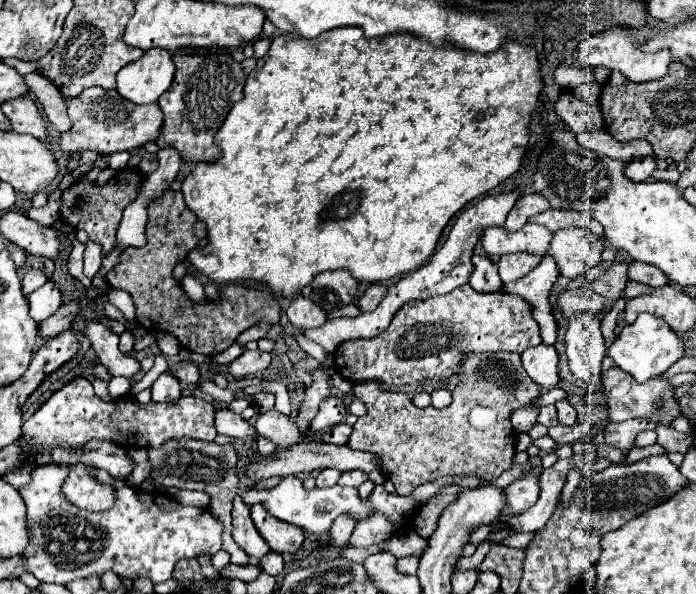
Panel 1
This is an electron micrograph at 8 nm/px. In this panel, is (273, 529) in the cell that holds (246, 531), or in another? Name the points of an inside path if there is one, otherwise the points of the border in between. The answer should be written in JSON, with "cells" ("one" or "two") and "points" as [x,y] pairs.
{"cells":"two","points":[[250,507],[253,523],[256,525],[256,528],[258,529],[260,536],[264,538],[264,540],[268,543],[268,546],[270,546],[271,551]]}

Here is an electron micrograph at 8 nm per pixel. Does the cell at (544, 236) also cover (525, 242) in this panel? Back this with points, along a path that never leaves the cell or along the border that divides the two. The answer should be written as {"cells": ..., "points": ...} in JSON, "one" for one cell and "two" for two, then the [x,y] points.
{"cells":"one","points":[[534,241]]}

